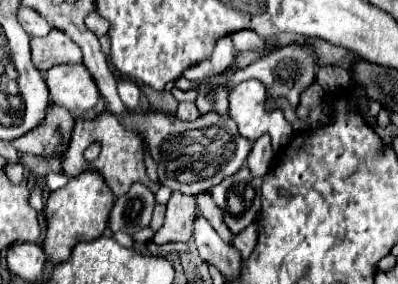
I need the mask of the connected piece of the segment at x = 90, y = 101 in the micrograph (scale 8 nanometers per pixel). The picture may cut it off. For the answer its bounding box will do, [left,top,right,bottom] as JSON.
[46,63,100,117]

